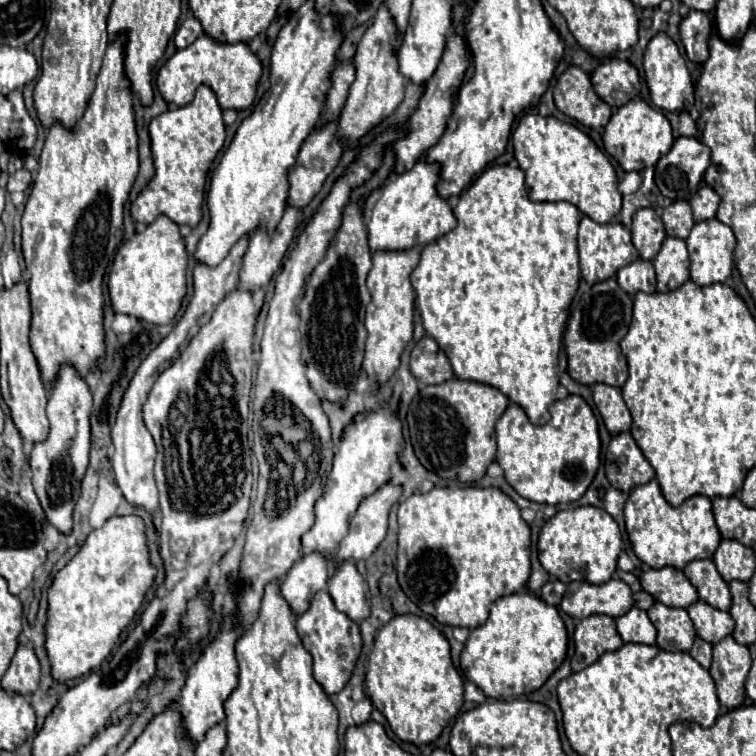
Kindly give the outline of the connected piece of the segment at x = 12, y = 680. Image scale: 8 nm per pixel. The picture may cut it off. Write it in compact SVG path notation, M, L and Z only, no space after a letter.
M19 644L11 666L7 668L5 676L1 678L1 688L5 692L17 692L21 696L35 692L39 686L39 662L31 648Z

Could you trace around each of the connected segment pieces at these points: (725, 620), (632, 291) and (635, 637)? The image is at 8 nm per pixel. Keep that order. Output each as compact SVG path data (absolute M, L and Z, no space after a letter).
M695 602L687 608L689 618L695 626L695 632L699 638L703 638L709 644L717 644L719 640L723 640L725 636L729 636L735 628L733 618L729 616L729 612L721 612L711 608L705 602Z
M649 260L631 262L629 266L625 266L625 268L621 268L617 272L617 282L619 282L621 290L627 292L629 296L635 296L637 292L653 294L655 292L655 270L653 270L653 264Z
M633 606L627 614L617 618L617 632L625 644L655 644L657 630L645 610Z

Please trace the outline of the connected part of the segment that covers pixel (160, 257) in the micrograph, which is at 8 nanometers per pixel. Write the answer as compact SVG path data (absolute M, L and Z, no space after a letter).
M159 216L143 232L123 242L109 270L107 290L115 314L129 314L149 324L169 324L181 308L187 292L185 284L187 252L179 226L167 216Z

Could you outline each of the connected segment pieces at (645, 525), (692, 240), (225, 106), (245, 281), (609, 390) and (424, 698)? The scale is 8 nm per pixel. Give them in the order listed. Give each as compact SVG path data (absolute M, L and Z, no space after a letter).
M657 480L631 490L625 502L625 526L633 552L651 568L673 566L681 570L691 560L711 558L721 542L721 534L711 512L711 500L707 496L691 496L681 506L673 508L663 498Z
M703 220L691 228L687 242L691 280L699 286L725 282L733 270L733 230L719 220Z
M199 36L193 44L177 50L157 72L157 88L165 102L175 106L187 106L197 86L209 86L221 110L247 110L255 100L255 90L262 75L259 58L247 48L247 44L217 44L207 36Z
M287 206L273 236L267 236L263 230L257 230L249 238L249 248L243 256L243 264L239 270L239 290L255 294L271 282L273 274L281 268L283 256L295 236L297 220L299 210Z
M595 384L593 386L593 402L595 402L595 406L603 418L603 424L611 436L629 432L631 414L621 398L619 388L613 388L607 384Z
M415 614L395 616L377 632L365 686L393 734L409 744L435 742L463 706L463 680L451 662L447 638L427 618Z

